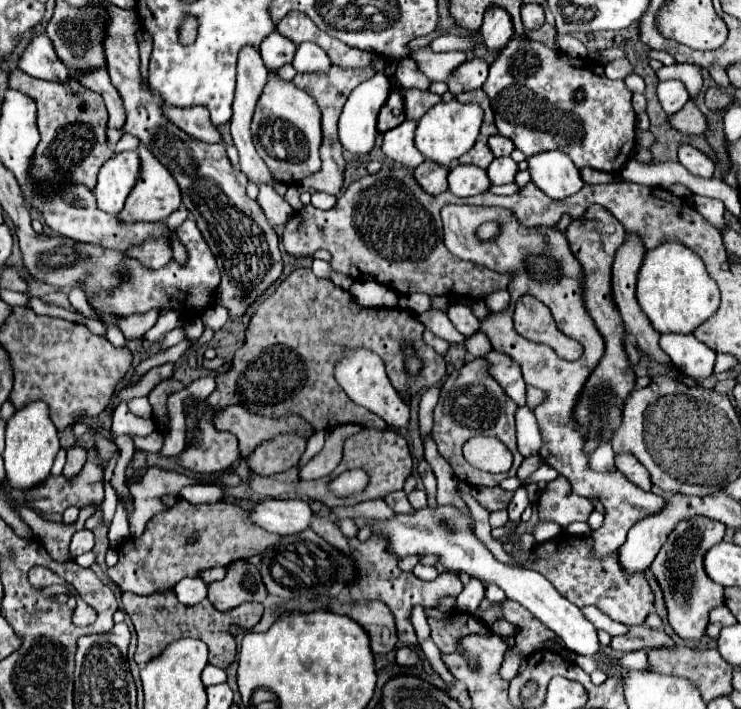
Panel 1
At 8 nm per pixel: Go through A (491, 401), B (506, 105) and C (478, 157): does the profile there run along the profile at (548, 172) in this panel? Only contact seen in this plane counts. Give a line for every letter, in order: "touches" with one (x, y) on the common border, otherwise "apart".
A: apart
B: touches (556, 149)
C: apart

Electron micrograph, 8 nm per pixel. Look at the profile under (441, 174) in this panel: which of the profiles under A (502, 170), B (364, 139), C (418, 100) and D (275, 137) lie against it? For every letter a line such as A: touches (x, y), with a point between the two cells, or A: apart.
A: apart
B: apart
C: apart
D: apart

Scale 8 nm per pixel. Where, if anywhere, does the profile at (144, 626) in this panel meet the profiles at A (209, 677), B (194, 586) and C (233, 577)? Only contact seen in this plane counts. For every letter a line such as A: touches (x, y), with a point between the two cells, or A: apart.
A: touches (216, 666)
B: touches (183, 604)
C: touches (229, 609)

